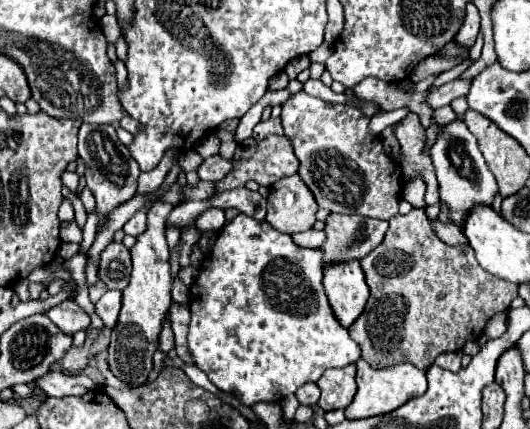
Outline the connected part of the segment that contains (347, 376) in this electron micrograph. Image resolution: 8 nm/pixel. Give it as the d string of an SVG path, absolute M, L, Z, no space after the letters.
M350 364L346 368L326 370L316 384L322 390L322 396L318 400L318 406L322 410L328 412L346 408L352 404L352 398L356 394L356 366Z

